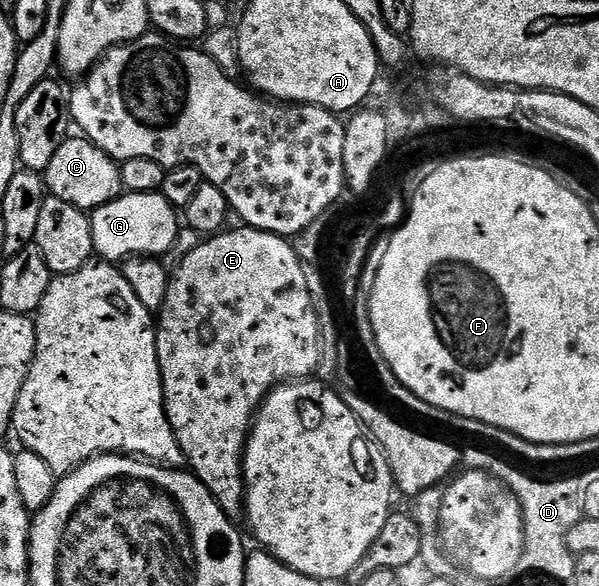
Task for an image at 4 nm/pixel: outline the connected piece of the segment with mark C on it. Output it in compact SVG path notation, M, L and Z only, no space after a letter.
M83 136L64 140L42 175L49 195L87 212L106 205L124 192L120 164Z

